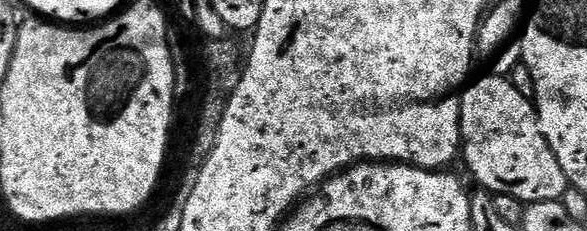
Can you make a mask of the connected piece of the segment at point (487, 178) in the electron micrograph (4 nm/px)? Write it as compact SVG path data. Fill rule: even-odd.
M486 76L477 78L475 82L472 80L459 97L461 161L467 164L468 171L484 185L480 186L488 194L500 193L503 197L512 197L515 201L533 205L562 201L569 188L567 173L561 163L557 163L549 143L543 138L532 98L521 95L521 91L517 91L517 87L513 87L513 83L506 76Z

